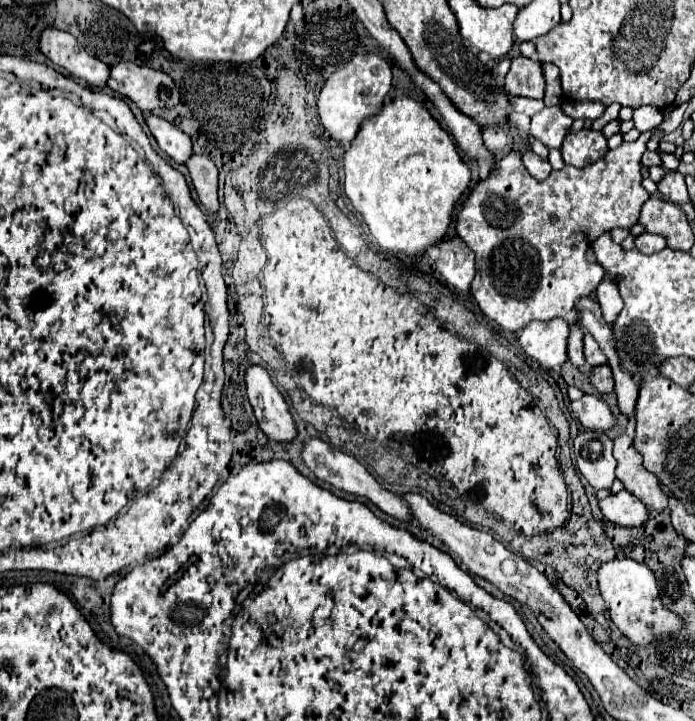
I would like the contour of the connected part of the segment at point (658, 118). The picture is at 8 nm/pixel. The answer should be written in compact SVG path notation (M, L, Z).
M641 106L641 108L633 110L633 124L641 132L655 130L661 122L663 122L663 112L655 106Z

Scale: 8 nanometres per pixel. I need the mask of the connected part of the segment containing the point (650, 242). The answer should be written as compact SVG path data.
M641 234L641 236L637 236L635 246L637 246L637 250L641 250L643 254L653 254L653 252L661 252L661 250L667 246L667 242L663 240L663 236Z

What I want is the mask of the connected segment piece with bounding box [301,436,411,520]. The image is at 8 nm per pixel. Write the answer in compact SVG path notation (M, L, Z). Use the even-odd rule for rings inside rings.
M317 436L305 438L303 450L301 450L301 458L303 458L303 462L307 464L307 468L309 468L319 480L331 484L333 488L339 488L339 490L345 490L345 492L353 492L353 494L357 494L357 496L363 496L363 498L371 500L375 506L379 506L383 512L387 512L389 516L395 516L395 518L401 518L401 520L411 520L405 502L399 500L397 494L385 490L353 456L349 456L349 454L333 448L329 442L325 442L325 440L317 438Z

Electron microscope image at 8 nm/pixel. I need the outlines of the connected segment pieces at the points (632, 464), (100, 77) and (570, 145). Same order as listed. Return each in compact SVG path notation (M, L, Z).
M627 434L615 438L613 456L617 458L617 478L625 484L625 488L633 496L637 496L649 510L663 512L667 508L669 496L667 492L663 492L657 476L645 470L641 454L635 450Z
M47 28L41 34L39 48L53 64L65 68L73 78L93 88L103 88L107 84L107 76L111 74L109 66L99 58L87 54L77 38L69 32Z
M583 128L581 132L569 132L561 146L565 164L573 164L575 168L593 164L595 160L601 160L607 152L607 138L603 136L603 132L591 128Z

